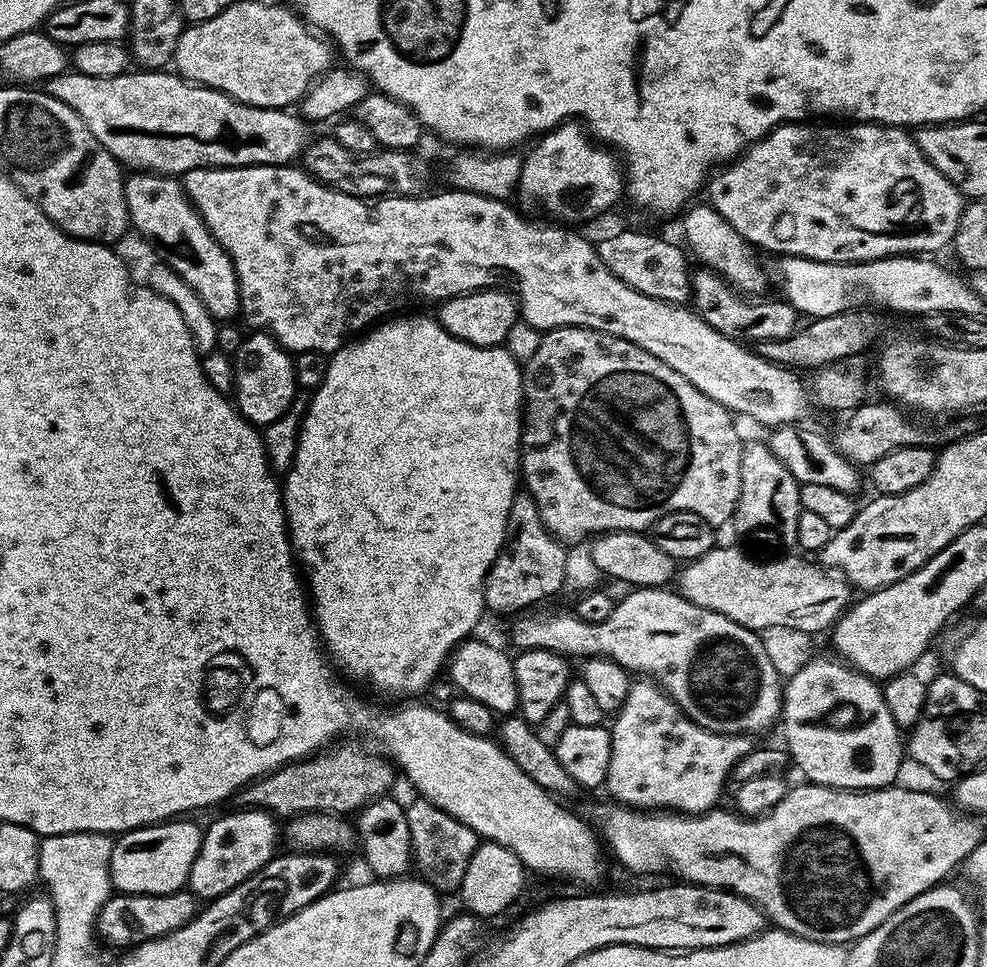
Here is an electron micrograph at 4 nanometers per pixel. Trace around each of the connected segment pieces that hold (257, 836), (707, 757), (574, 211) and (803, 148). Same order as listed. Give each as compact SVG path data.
M240 808L216 819L203 831L203 842L188 875L187 887L197 899L208 902L228 893L272 860L280 843L277 817L264 809Z
M640 678L633 683L632 688L628 691L628 697L624 703L624 707L615 713L613 724L610 724L612 737L612 753L610 754L609 772L606 781L606 789L613 801L618 804L626 804L629 808L637 810L671 810L676 814L699 814L701 812L710 812L713 808L721 803L720 795L724 792L724 783L729 783L732 775L732 768L738 763L740 757L745 756L747 752L752 751L753 741L748 740L747 735L723 736L717 732L707 732L702 726L698 726L692 719L684 714L674 701L669 698L668 693L660 687L659 684L648 678Z
M562 123L551 132L543 133L532 146L528 156L526 152L522 159L518 196L552 216L561 216L565 225L580 226L576 224L592 220L610 211L620 196L622 200L625 195L626 176L621 161L617 157L616 161L611 151L593 143L579 123Z
M789 122L779 124L767 136L749 144L744 151L731 161L723 170L711 177L706 184L707 199L718 214L730 226L734 226L736 233L757 249L765 248L768 252L776 252L780 256L801 256L818 262L831 264L867 264L870 260L885 260L888 256L903 256L917 251L920 240L924 240L925 253L936 254L944 247L951 245L956 239L956 231L960 225L960 216L964 212L965 197L947 180L941 172L934 170L932 163L922 154L915 139L908 136L903 127L887 124L873 124L871 122L828 122L832 124L808 124L809 122Z

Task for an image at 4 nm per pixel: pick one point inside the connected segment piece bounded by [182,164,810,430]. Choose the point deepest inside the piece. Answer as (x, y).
(314, 266)

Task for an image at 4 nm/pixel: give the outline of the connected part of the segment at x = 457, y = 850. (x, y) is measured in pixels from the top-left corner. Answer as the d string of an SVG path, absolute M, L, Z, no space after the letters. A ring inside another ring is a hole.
M415 797L415 801L406 809L408 830L410 830L413 861L418 868L419 877L427 881L437 893L455 893L465 877L474 850L480 843L479 836L464 823L458 822L450 815L434 806L424 797Z

